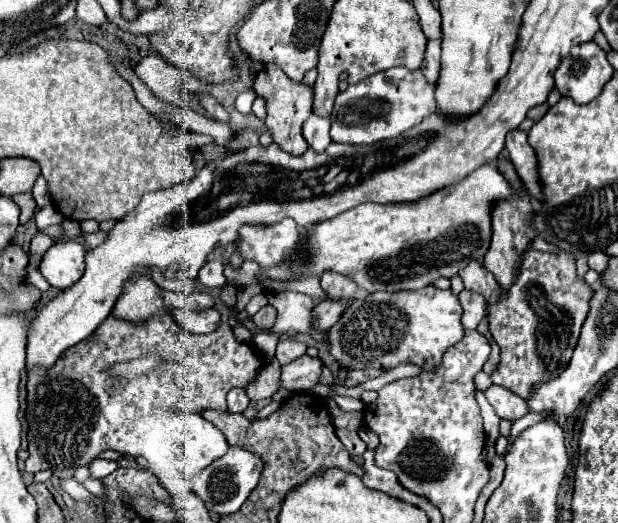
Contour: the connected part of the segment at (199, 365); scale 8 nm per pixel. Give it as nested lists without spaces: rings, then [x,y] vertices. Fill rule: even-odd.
[[[170,314],[154,316],[154,318],[150,318],[148,322],[144,322],[142,326],[136,326],[136,324],[132,324],[132,322],[116,320],[116,318],[108,316],[86,340],[82,340],[80,344],[68,348],[68,352],[64,352],[64,356],[60,356],[60,360],[58,360],[50,370],[36,370],[36,372],[32,372],[32,374],[28,376],[28,410],[26,410],[26,420],[30,422],[30,426],[28,426],[28,452],[30,452],[30,458],[26,460],[26,472],[52,470],[52,474],[54,474],[56,478],[62,478],[62,480],[64,480],[64,478],[74,478],[76,468],[80,468],[80,466],[90,466],[90,464],[98,458],[98,454],[102,454],[102,452],[106,452],[106,450],[118,450],[118,452],[124,452],[126,456],[130,454],[130,456],[134,456],[134,458],[142,458],[142,466],[140,466],[142,470],[152,472],[152,468],[158,468],[158,470],[162,470],[164,474],[168,474],[170,478],[180,476],[182,486],[192,490],[192,486],[190,486],[190,478],[192,477],[188,478],[182,476],[178,468],[170,462],[170,458],[164,454],[162,442],[158,442],[160,424],[166,422],[166,416],[172,414],[172,412],[194,412],[194,414],[200,414],[200,416],[202,416],[203,410],[208,410],[208,408],[212,408],[212,410],[226,410],[226,394],[228,394],[228,390],[234,388],[234,386],[244,388],[250,380],[256,378],[256,374],[258,374],[258,370],[262,368],[262,364],[264,364],[264,360],[260,358],[260,354],[258,354],[256,350],[252,350],[250,344],[236,342],[236,338],[234,338],[234,334],[232,334],[232,328],[230,328],[226,322],[222,322],[216,332],[198,336],[198,334],[184,332],[184,330],[176,324],[176,320],[172,320]],[[148,352],[158,354],[158,356],[162,358],[162,366],[156,368],[156,370],[152,370],[152,372],[146,372],[146,374],[140,376],[138,380],[132,380],[132,382],[124,382],[124,384],[122,384],[122,382],[114,382],[112,376],[106,374],[106,368],[108,368],[108,366],[112,366],[112,364],[116,364],[116,362],[128,362],[128,360],[132,360],[132,358],[140,358],[140,356],[144,356],[144,354],[148,354]]]

